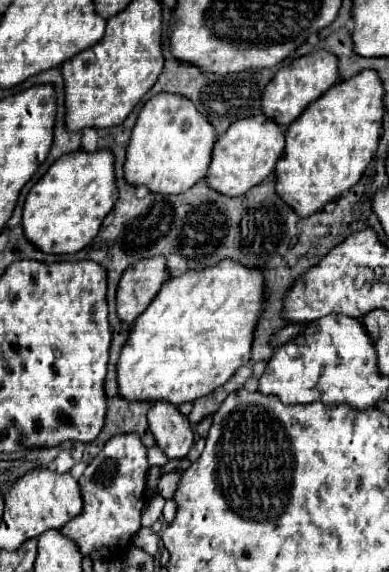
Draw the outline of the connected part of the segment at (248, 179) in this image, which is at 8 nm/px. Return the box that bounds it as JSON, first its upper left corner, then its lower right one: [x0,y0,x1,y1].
[207,113,285,197]

